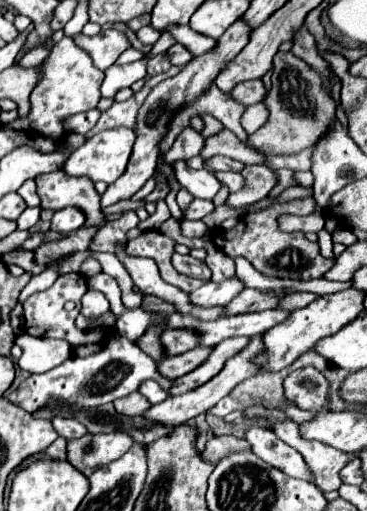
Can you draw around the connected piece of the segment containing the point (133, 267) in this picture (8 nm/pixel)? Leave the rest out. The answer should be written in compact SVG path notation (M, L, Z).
M118 249L116 255L122 261L122 265L128 269L134 285L142 293L156 295L156 297L160 297L160 299L164 299L168 303L174 303L180 313L188 313L188 315L194 315L194 317L200 317L200 319L206 319L206 321L222 317L222 307L210 307L210 309L194 307L188 301L188 295L184 291L180 291L174 285L164 283L162 277L160 277L160 273L158 273L158 267L156 267L156 263L152 259L130 257L130 255L126 255L124 249Z

